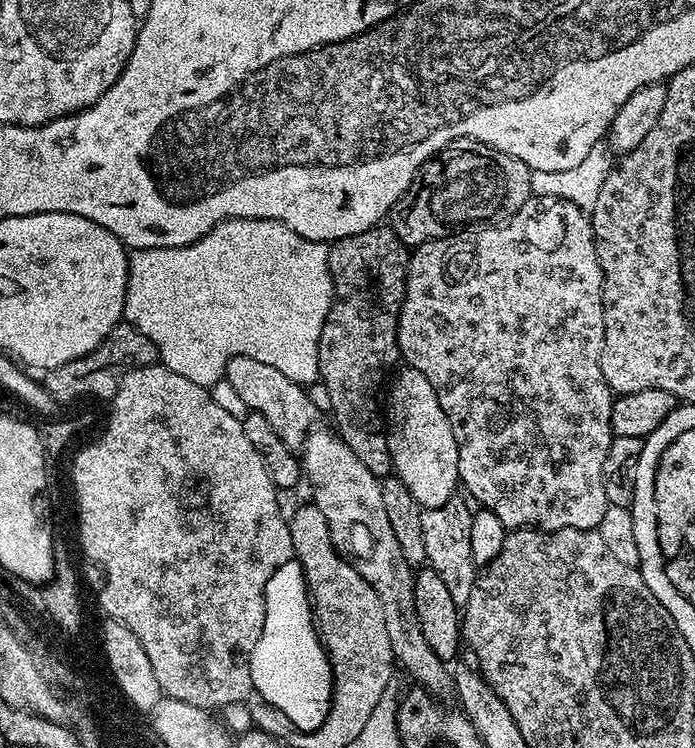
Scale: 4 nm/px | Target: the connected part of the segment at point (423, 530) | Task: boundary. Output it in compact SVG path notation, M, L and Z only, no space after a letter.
M453 498L437 508L423 509L418 521L418 536L420 532L420 540L424 543L424 556L428 559L425 560L427 567L434 569L438 578L442 578L450 598L461 610L466 606L466 602L470 602L470 590L474 590L478 575L478 566L474 562L470 546L473 515L473 509L468 509L459 498Z

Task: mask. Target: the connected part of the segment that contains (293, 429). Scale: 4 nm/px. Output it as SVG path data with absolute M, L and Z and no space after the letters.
M234 356L228 362L226 378L242 402L246 402L249 410L262 414L266 422L274 428L274 434L282 438L282 442L293 450L304 447L304 441L308 439L309 432L313 431L316 420L316 404L307 396L305 389L295 384L282 370L274 370L274 366L266 366L266 362L258 362L258 358L249 356Z

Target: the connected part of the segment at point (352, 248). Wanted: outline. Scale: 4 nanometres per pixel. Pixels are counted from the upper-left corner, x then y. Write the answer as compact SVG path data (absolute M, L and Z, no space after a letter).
M377 226L375 228L367 228L358 234L350 234L343 236L340 240L331 241L328 249L328 265L330 266L330 274L332 275L332 286L334 295L332 305L328 311L328 317L324 319L324 325L320 331L320 353L318 354L318 362L320 363L320 371L318 373L319 383L324 383L324 392L328 395L328 400L332 403L332 408L336 411L335 431L341 440L346 442L346 446L350 446L350 450L354 450L354 454L358 458L358 462L362 462L362 466L366 466L366 470L370 470L370 474L378 477L385 475L384 462L386 466L386 453L388 451L388 434L386 431L385 421L382 419L382 412L376 409L376 387L380 384L380 371L387 364L392 364L398 360L400 356L400 347L396 345L396 318L400 314L400 307L404 301L404 281L408 279L408 257L410 255L409 245L400 241L398 234L394 234L394 230L390 226Z

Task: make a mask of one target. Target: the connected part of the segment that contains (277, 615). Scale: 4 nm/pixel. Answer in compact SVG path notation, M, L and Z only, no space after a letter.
M294 558L287 560L271 575L270 581L267 582L266 590L264 591L264 605L266 606L266 614L264 615L262 634L259 636L259 640L255 644L255 648L251 652L251 658L249 660L253 689L258 696L260 694L270 705L272 705L270 707L275 711L283 713L285 719L292 724L293 727L302 729L304 732L313 732L313 730L317 729L318 726L325 721L326 714L329 712L329 702L332 700L332 670L331 664L328 661L327 652L324 651L319 635L315 630L314 616L307 591L307 584L304 578L304 571L302 571L301 564L298 560Z

